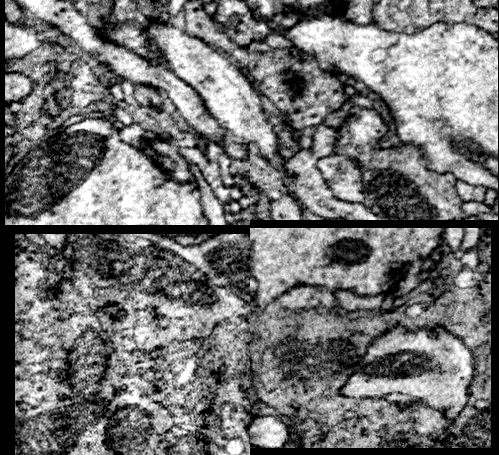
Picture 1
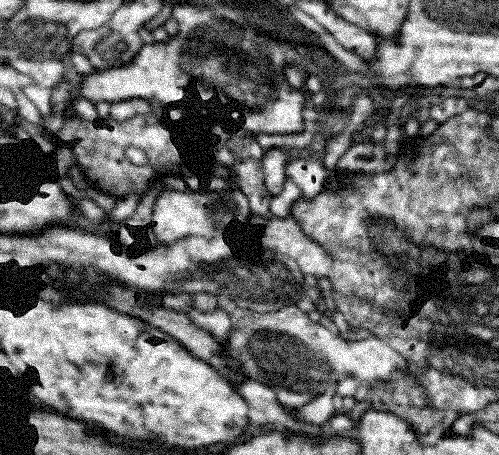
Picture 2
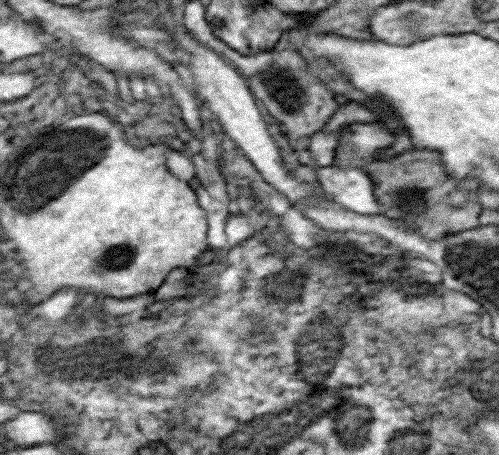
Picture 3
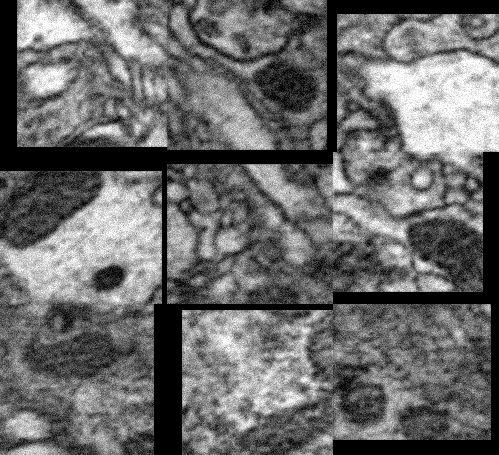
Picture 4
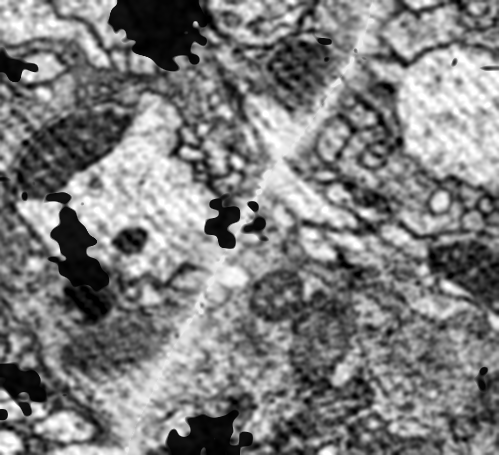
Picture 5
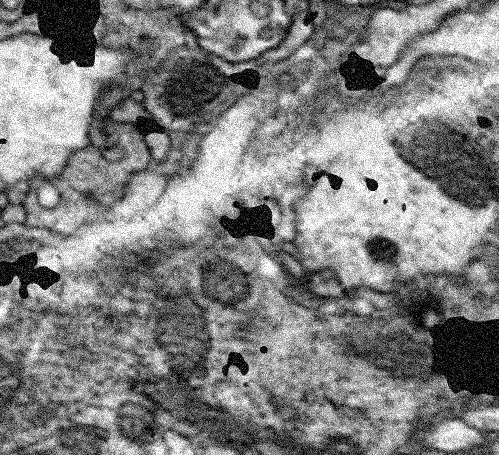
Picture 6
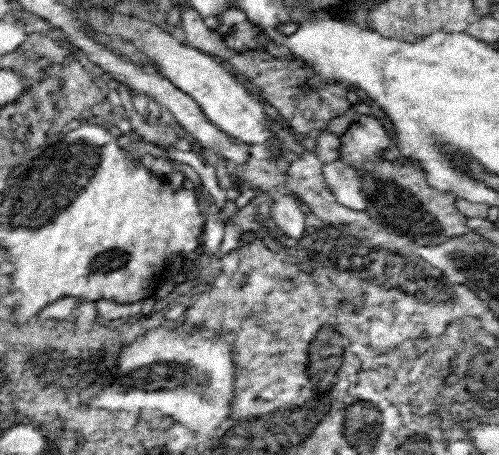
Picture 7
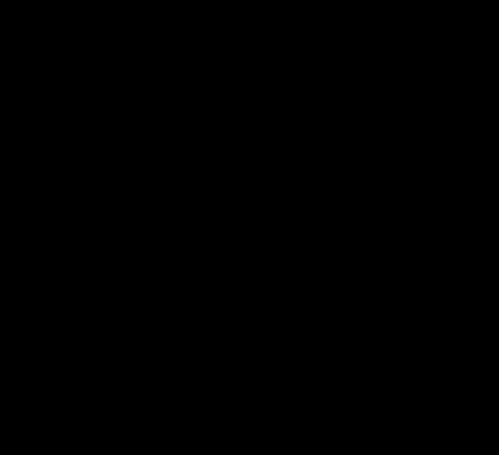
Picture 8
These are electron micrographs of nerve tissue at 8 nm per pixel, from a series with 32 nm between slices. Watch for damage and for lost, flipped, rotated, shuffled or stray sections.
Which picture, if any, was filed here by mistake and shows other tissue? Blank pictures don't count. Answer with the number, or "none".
2

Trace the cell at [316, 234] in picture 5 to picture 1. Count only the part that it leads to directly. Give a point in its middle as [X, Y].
[284, 212]

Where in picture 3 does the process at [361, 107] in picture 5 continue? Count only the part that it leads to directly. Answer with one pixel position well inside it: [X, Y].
[353, 112]

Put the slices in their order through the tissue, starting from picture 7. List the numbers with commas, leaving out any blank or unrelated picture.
7, 1, 3, 4, 6, 5

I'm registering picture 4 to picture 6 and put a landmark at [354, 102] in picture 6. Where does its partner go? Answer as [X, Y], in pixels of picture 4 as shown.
[153, 101]

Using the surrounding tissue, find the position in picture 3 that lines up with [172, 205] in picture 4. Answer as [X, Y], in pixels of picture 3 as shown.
[182, 181]

